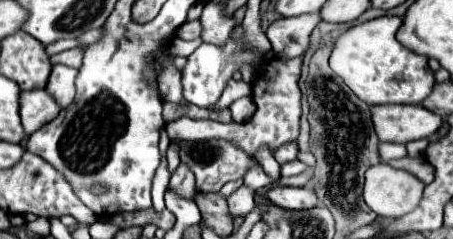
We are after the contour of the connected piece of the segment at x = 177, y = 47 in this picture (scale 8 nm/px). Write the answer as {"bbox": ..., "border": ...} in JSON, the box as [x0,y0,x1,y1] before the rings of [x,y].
{"bbox":[170,37,203,57],"border":[[[178,37],[173,39],[172,45],[170,46],[170,54],[175,56],[187,57],[189,56],[203,41],[200,37],[192,40],[185,41]]]}

